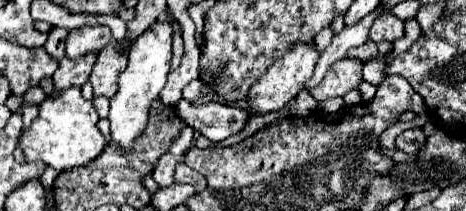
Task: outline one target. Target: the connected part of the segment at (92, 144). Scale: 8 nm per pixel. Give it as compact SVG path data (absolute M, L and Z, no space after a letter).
M69 88L57 96L47 96L39 104L39 116L29 126L27 134L23 132L19 138L19 146L25 152L25 160L43 160L47 166L55 168L57 172L87 166L93 162L107 146L105 136L97 128L99 116L93 108L91 100L81 96L81 88Z

